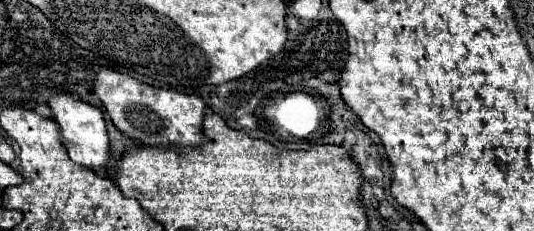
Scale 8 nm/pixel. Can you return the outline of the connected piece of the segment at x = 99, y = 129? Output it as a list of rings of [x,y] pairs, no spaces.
[[[55,95],[49,101],[49,107],[53,111],[53,119],[59,123],[61,127],[61,135],[63,135],[63,143],[67,147],[67,153],[71,157],[71,161],[89,167],[89,169],[103,169],[111,163],[111,147],[109,147],[109,135],[107,135],[107,127],[105,127],[105,117],[103,113],[81,101],[75,99],[71,95]]]

